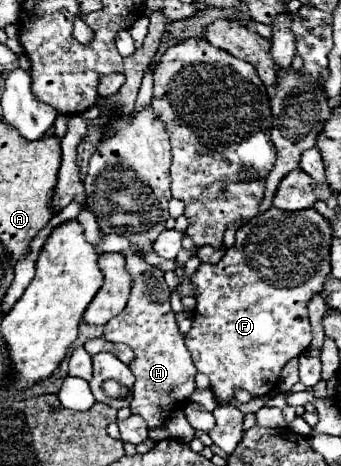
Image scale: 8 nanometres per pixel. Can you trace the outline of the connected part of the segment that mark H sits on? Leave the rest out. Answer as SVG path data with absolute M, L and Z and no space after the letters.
M87 208L81 210L77 220L83 224L85 238L93 242L99 254L117 252L117 254L123 254L127 260L127 272L133 278L131 296L129 296L127 308L111 322L105 324L103 336L109 342L125 342L135 352L135 358L129 364L129 370L135 374L133 402L129 408L133 414L141 416L147 422L147 428L161 428L171 416L171 412L181 408L183 402L187 402L189 396L195 392L195 374L197 374L191 354L183 344L183 334L177 328L175 312L171 310L171 302L169 302L171 290L165 284L163 270L151 268L145 262L145 258L141 258L133 250L133 244L123 236L103 234L93 214Z

